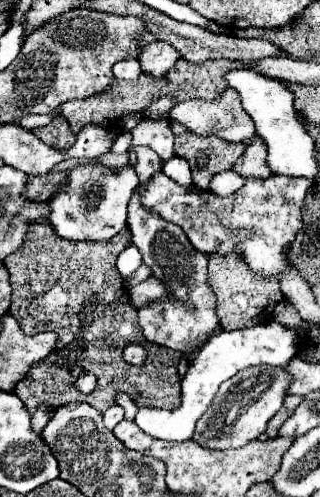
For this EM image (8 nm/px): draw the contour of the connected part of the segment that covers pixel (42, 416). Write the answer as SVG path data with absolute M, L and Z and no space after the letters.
M38 406L38 410L36 410L34 416L32 416L32 418L34 418L34 420L32 420L32 422L34 422L34 430L36 430L36 432L38 432L38 430L42 432L44 426L50 422L52 414L54 414L54 408L52 408L52 406Z

